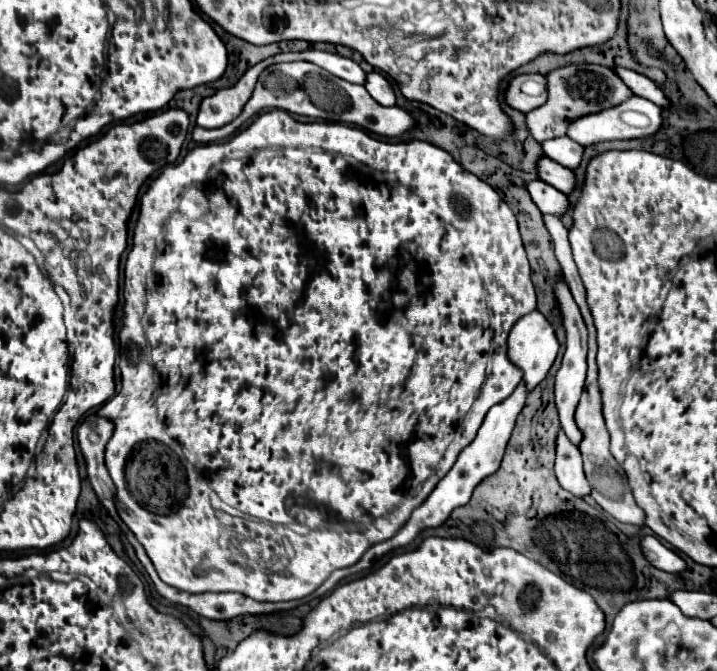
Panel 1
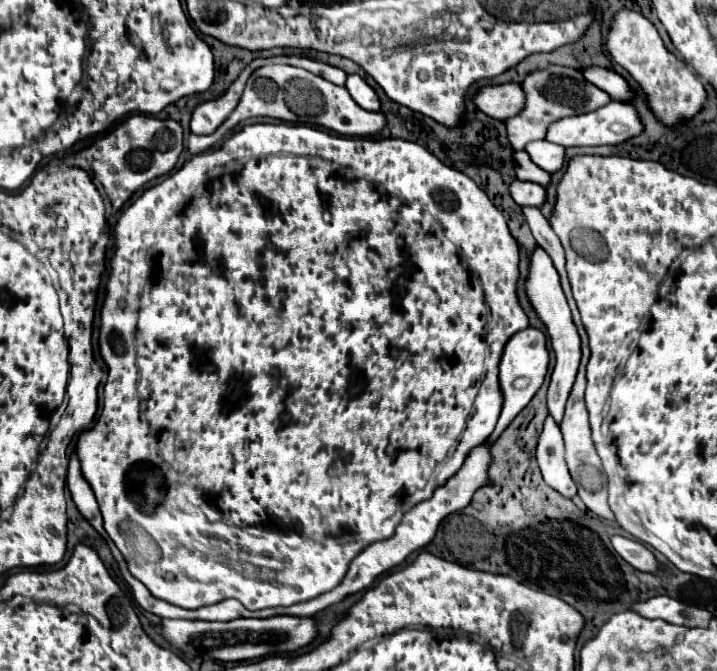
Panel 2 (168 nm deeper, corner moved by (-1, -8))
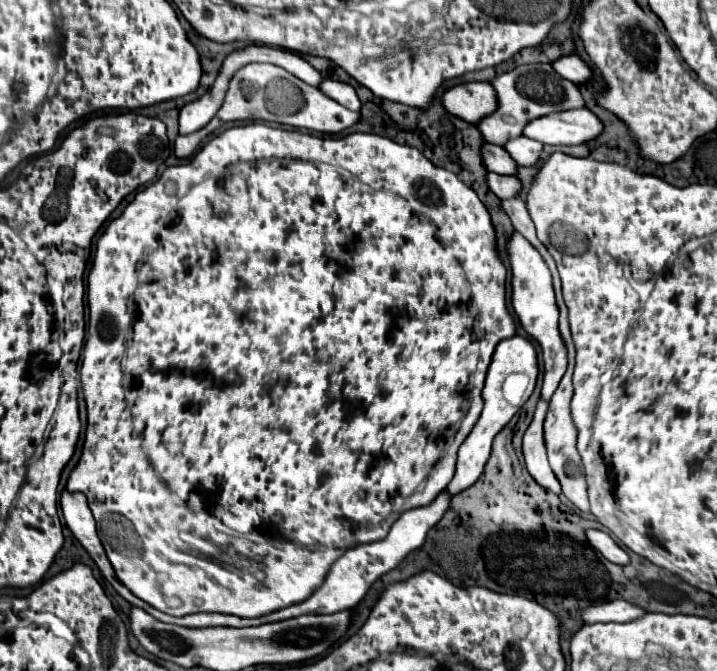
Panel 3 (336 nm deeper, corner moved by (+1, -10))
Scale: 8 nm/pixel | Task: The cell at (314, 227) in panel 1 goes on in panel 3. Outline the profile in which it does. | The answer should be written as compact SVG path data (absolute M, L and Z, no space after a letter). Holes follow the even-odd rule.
M253 122L244 126L227 128L225 132L215 136L211 142L207 142L187 164L169 166L159 176L159 180L155 184L137 192L133 202L123 210L123 214L119 218L111 220L111 224L99 236L93 264L91 264L91 270L87 276L89 332L87 332L87 342L85 342L85 350L83 350L83 366L79 370L81 394L87 404L87 430L85 430L81 460L69 476L67 490L69 492L83 492L87 496L89 510L93 512L93 518L97 522L97 532L99 532L101 544L105 548L105 554L107 554L119 582L123 582L137 598L141 598L149 606L153 606L169 616L187 616L187 614L197 614L197 612L219 612L219 614L233 614L233 616L241 616L241 618L257 618L257 616L269 614L273 610L281 610L285 606L303 602L325 580L331 564L335 562L335 558L343 556L345 550L349 550L351 546L357 546L357 544L383 540L387 536L389 528L393 526L393 522L401 516L401 512L411 510L411 508L419 508L419 506L429 506L451 482L451 478L455 474L457 448L463 444L463 440L467 438L467 434L471 432L473 424L477 422L477 418L483 410L481 388L485 382L487 366L491 362L491 354L495 350L493 346L497 346L505 338L515 336L515 322L513 322L513 318L507 310L507 302L505 302L505 278L507 278L507 270L495 254L495 230L491 224L491 216L489 216L487 208L481 204L481 200L477 198L477 194L469 186L465 186L453 172L431 164L417 148L401 146L385 136L357 132L357 134L347 134L347 136L339 136L339 138L319 138L319 136L305 134L305 132L296 129L272 128L262 122ZM187 184L191 184L191 186L187 188ZM167 188L175 188L175 192L169 194ZM133 272L137 272L135 280L133 280ZM473 282L479 282L479 284L475 284L475 288L473 288ZM405 308L407 308L407 316L405 316ZM491 320L495 322L495 344L491 342L491 330L489 330ZM387 426L389 426L389 438L387 438ZM387 446L389 446L389 450L387 450ZM231 466L235 466L235 468L231 468ZM231 470L235 470L235 472L231 472ZM199 486L201 486L201 492L199 492ZM177 506L181 506L179 508L179 516L181 516L179 518L179 546L185 546L189 554L183 550L169 548L167 540L165 540L165 536L175 536L175 532L167 530L165 518L175 518L173 508L177 512ZM297 524L299 524L299 530L297 530ZM335 552L337 552L337 556L335 556ZM193 554L199 554L199 556L193 556Z

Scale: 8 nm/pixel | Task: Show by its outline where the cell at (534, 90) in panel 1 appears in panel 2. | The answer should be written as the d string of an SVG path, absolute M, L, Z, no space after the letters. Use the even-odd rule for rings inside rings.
M499 84L499 86L485 86L475 96L475 104L487 116L495 120L509 120L523 110L523 88L521 84Z

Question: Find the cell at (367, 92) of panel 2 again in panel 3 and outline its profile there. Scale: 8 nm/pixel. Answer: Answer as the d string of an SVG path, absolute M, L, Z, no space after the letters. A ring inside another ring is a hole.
M323 80L321 86L317 86L323 94L329 94L329 98L333 98L337 104L349 108L349 110L359 110L361 108L361 102L355 94L355 90L345 84L345 82L335 82L335 80Z

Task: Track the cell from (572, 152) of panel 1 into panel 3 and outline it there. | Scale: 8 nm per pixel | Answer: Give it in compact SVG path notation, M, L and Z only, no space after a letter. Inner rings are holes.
M525 136L511 138L511 142L505 142L503 146L509 156L519 164L519 166L533 166L539 160L539 154L543 150L543 144Z

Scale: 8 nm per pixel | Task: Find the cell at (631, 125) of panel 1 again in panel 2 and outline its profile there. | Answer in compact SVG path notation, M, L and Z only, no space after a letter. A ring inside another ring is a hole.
M609 102L607 106L603 106L595 112L581 114L581 116L569 116L569 118L563 118L559 122L553 122L547 130L547 140L561 144L565 148L605 146L605 144L621 144L633 136L639 136L641 132L643 132L643 124L641 124L637 108L633 108L631 104L625 104L625 102ZM581 142L589 142L589 144L581 144Z

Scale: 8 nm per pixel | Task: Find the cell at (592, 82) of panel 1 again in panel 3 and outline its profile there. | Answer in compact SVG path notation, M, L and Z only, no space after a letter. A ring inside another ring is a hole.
M549 64L517 66L511 72L495 76L493 80L489 80L489 84L493 86L493 90L497 94L497 110L493 114L481 118L481 122L477 122L475 126L477 126L479 134L485 138L485 142L497 144L497 146L503 146L509 138L521 136L523 126L533 118L541 118L551 112L585 106L579 88L573 82L561 78Z

